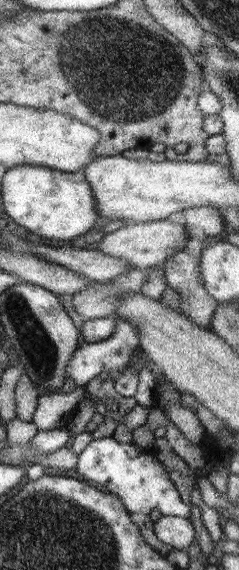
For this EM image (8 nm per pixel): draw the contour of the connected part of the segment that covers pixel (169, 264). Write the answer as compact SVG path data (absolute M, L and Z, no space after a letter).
M189 236L182 250L172 253L162 264L166 286L180 295L182 315L190 315L200 327L210 330L211 318L218 312L220 303L206 290L202 278L202 242L198 237Z

